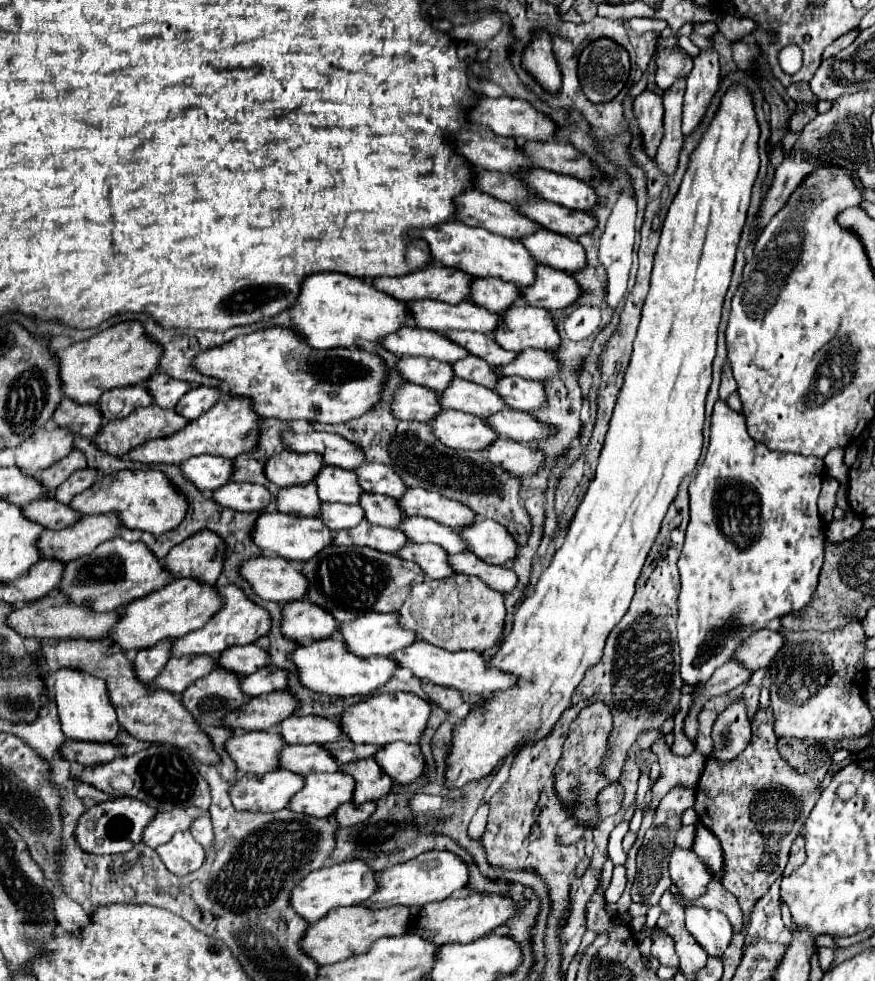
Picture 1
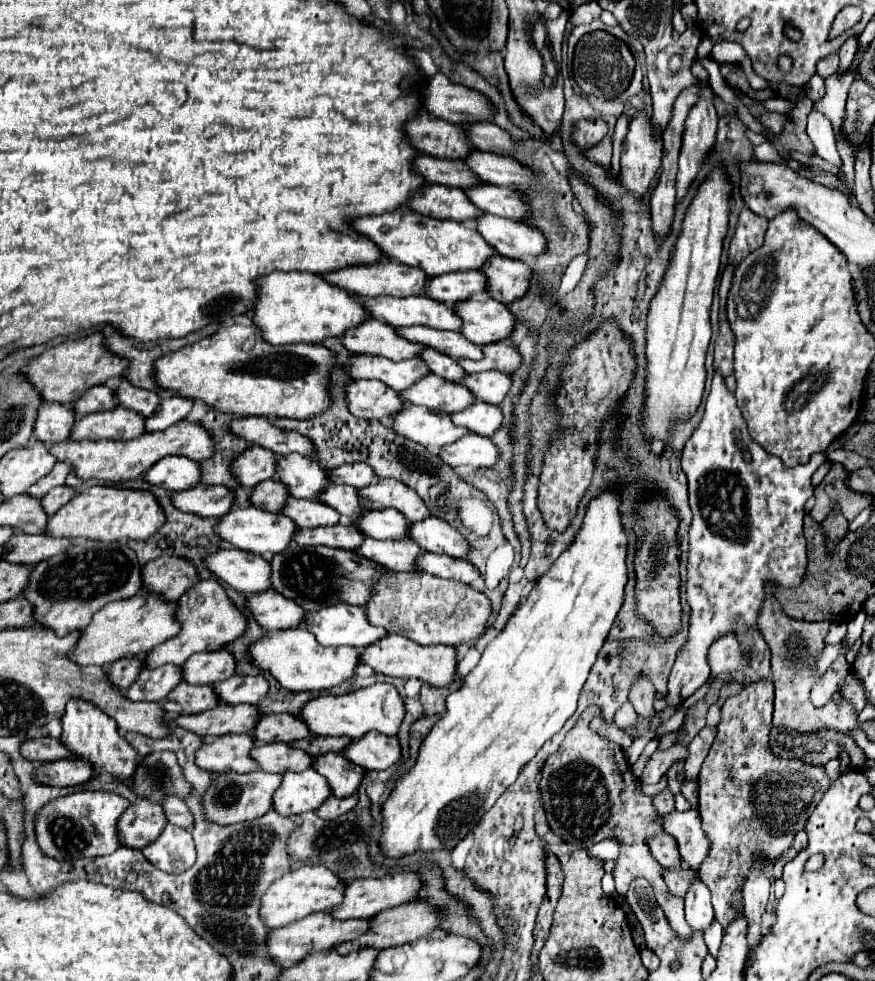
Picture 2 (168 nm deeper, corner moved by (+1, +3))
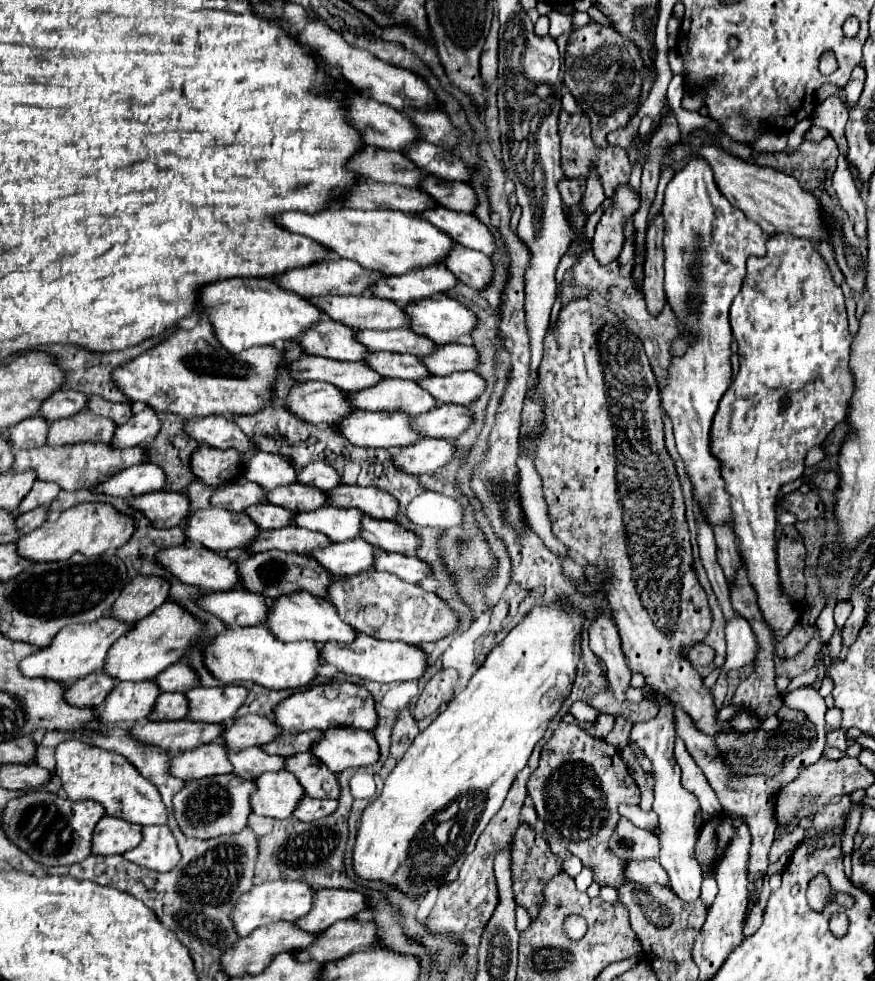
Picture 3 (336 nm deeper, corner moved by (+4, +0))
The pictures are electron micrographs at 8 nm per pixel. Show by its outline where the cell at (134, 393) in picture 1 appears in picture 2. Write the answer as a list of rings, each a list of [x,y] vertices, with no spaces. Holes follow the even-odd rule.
[[[105,384],[93,386],[91,390],[87,390],[87,394],[83,394],[83,398],[79,398],[79,402],[75,402],[75,414],[85,416],[99,410],[109,410],[113,406],[117,406],[115,392]]]

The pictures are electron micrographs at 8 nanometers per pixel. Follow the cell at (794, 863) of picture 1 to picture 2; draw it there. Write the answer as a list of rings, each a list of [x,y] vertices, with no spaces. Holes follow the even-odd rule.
[[[789,848],[772,866],[772,873],[775,879],[782,877],[782,868],[784,865],[795,858],[798,852],[794,848]]]

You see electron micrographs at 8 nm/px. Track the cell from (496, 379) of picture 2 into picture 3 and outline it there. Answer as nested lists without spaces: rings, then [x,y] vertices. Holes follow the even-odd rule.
[[[452,373],[448,377],[426,377],[418,381],[436,401],[440,403],[458,403],[458,405],[472,405],[484,391],[486,381],[474,373]]]

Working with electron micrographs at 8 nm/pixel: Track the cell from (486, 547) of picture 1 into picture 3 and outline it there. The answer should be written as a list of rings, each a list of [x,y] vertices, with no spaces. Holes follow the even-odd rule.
[[[364,517],[364,529],[360,533],[368,543],[384,549],[396,551],[404,555],[416,555],[416,549],[422,543],[422,537],[414,531],[406,529],[396,521],[378,521]]]

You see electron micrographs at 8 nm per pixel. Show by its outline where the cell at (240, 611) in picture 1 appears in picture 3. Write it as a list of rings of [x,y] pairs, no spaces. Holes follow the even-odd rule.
[[[166,601],[160,605],[152,615],[140,619],[136,627],[120,637],[108,651],[108,661],[104,663],[104,671],[118,679],[118,681],[144,681],[158,677],[164,669],[178,663],[188,651],[192,651],[198,641],[200,633],[206,627],[204,621],[194,617],[176,601]]]

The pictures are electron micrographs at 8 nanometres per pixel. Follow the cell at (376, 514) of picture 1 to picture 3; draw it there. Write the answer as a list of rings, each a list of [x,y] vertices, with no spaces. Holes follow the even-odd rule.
[[[296,483],[286,485],[284,489],[274,489],[268,493],[268,501],[274,505],[288,505],[292,511],[316,511],[326,505],[328,495],[312,485]]]

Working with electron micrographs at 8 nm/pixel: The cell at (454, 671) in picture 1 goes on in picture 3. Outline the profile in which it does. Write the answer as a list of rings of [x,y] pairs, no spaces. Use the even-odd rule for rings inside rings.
[[[360,633],[360,637],[352,645],[340,645],[340,643],[328,643],[322,647],[324,661],[338,667],[346,675],[358,675],[368,681],[378,683],[400,683],[400,681],[418,681],[428,671],[428,655],[416,647],[408,645],[404,641],[380,641],[376,637],[366,637]]]

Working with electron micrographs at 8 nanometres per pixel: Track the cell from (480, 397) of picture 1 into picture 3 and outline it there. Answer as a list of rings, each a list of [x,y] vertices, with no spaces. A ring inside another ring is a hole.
[[[384,379],[372,389],[350,393],[350,401],[356,409],[366,411],[402,411],[408,415],[422,415],[438,407],[436,399],[428,395],[416,381]]]

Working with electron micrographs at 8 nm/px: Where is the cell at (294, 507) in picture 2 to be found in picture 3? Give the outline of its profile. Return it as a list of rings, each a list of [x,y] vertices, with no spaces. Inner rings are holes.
[[[264,503],[264,505],[252,507],[252,509],[248,509],[248,515],[260,525],[260,529],[288,527],[296,519],[296,511],[286,509],[282,505],[272,505],[272,503]]]

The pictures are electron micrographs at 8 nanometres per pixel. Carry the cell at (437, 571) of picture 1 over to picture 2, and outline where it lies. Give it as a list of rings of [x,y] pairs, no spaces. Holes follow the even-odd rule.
[[[365,538],[363,546],[359,546],[355,554],[361,554],[363,558],[379,564],[381,568],[389,572],[413,572],[415,558],[423,554],[423,550],[417,544],[407,540]]]

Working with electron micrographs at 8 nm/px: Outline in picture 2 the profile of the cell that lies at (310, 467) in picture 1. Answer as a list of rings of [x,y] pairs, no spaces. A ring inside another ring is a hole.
[[[249,446],[245,454],[235,458],[235,478],[247,488],[273,478],[273,474],[275,456],[261,446]]]

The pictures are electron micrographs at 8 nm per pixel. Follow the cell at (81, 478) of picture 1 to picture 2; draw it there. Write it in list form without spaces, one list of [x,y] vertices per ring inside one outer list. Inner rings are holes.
[[[57,486],[53,490],[49,490],[43,498],[41,498],[41,506],[45,510],[45,514],[53,516],[61,506],[65,506],[71,498],[75,496],[75,490],[69,486]]]

